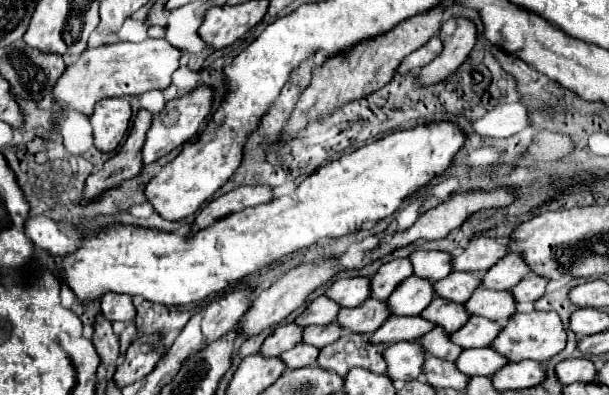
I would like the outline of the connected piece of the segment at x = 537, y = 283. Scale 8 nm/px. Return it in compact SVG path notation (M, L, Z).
M531 273L529 277L525 277L523 281L517 283L517 289L513 289L513 295L517 299L517 309L523 311L523 306L528 302L536 302L545 295L545 287L547 287L549 279L547 277L539 277L535 273Z

